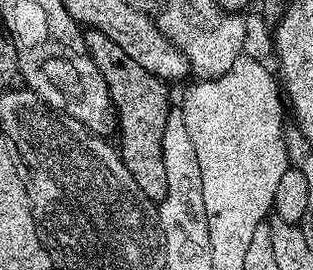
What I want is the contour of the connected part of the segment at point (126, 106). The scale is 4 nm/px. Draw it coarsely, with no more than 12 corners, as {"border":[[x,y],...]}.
{"border":[[107,34],[89,57],[117,111],[121,161],[143,194],[167,194],[170,85]]}

